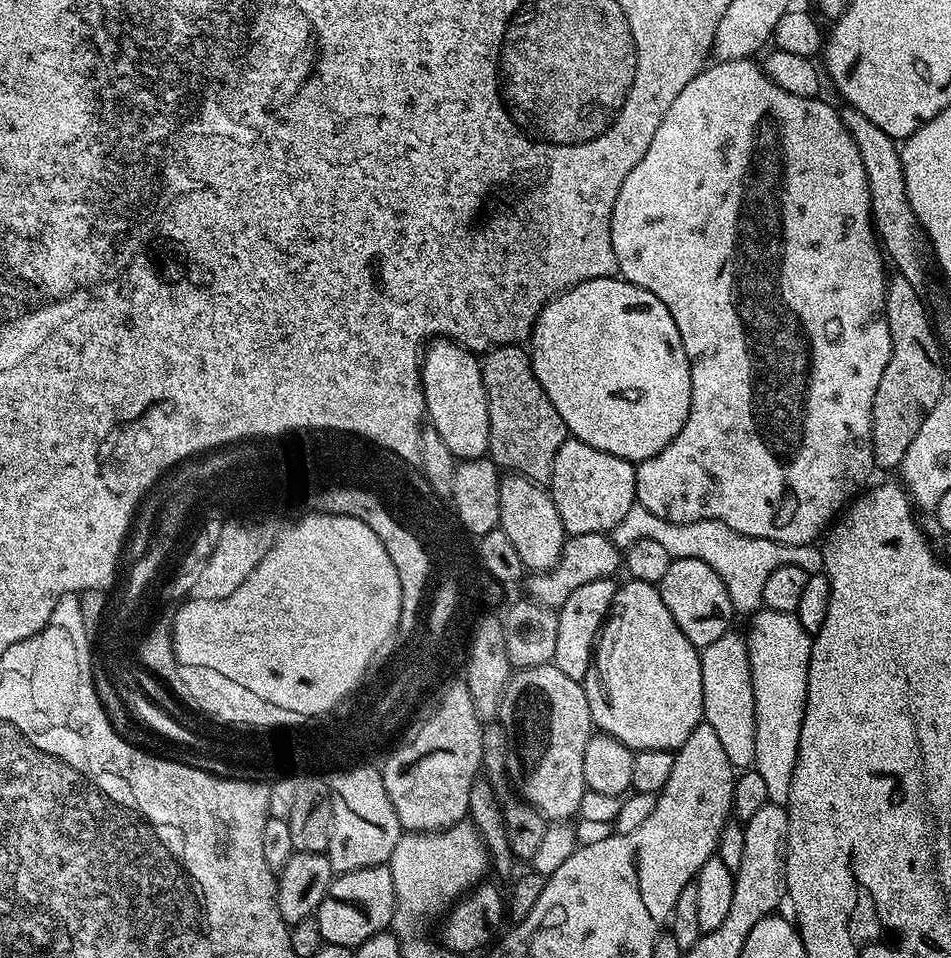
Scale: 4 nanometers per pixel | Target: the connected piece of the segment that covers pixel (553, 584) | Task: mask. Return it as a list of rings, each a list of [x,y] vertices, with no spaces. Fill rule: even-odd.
[[[591,532],[581,536],[569,535],[565,539],[564,549],[560,552],[556,565],[549,568],[547,572],[537,572],[527,577],[527,580],[529,579],[527,595],[535,603],[559,610],[566,602],[566,598],[570,598],[570,594],[574,594],[574,590],[578,590],[578,586],[586,586],[586,582],[594,582],[603,576],[615,577],[617,575],[615,572],[621,571],[621,568],[621,549],[616,548],[605,533]]]

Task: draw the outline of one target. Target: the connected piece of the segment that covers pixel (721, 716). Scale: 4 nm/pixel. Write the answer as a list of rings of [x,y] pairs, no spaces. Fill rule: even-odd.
[[[729,630],[718,638],[718,642],[710,642],[710,646],[699,649],[702,666],[702,702],[704,703],[704,720],[718,734],[722,747],[726,749],[726,758],[730,758],[733,768],[744,770],[755,761],[754,742],[756,741],[756,711],[754,710],[754,686],[750,674],[750,658],[748,657],[748,641],[736,630]]]

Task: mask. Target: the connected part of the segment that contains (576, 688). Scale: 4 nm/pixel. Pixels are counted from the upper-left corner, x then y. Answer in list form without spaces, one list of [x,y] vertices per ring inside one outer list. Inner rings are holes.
[[[543,664],[533,668],[521,668],[509,679],[508,688],[500,703],[498,722],[506,730],[511,747],[520,755],[524,773],[515,777],[519,795],[536,805],[536,809],[549,822],[568,822],[579,813],[582,796],[586,791],[582,774],[582,754],[586,754],[586,742],[594,734],[594,708],[588,705],[585,685],[574,678],[566,678],[555,664]]]

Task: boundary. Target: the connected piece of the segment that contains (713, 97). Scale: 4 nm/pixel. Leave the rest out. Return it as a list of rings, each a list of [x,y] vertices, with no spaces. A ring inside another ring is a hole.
[[[752,58],[721,60],[705,67],[703,72],[699,72],[688,83],[686,90],[682,90],[682,94],[678,94],[678,98],[674,98],[670,110],[666,110],[666,118],[662,118],[662,126],[658,126],[658,130],[654,134],[654,142],[650,142],[650,150],[646,150],[642,162],[638,162],[638,166],[634,166],[634,170],[630,170],[630,174],[626,174],[626,182],[622,182],[622,190],[618,190],[618,198],[614,202],[614,210],[612,211],[612,245],[614,246],[614,254],[618,258],[619,275],[642,290],[650,290],[650,294],[654,294],[654,298],[658,298],[658,302],[662,302],[662,306],[666,306],[666,310],[670,310],[670,318],[674,318],[674,326],[678,326],[682,346],[688,355],[690,374],[692,375],[690,410],[682,430],[656,456],[651,456],[649,460],[639,461],[636,470],[636,503],[644,506],[646,510],[650,510],[652,514],[656,514],[658,518],[665,519],[666,522],[690,523],[699,520],[717,520],[740,535],[766,538],[772,542],[811,544],[819,541],[825,535],[829,525],[841,515],[845,505],[865,487],[863,484],[867,482],[868,475],[874,472],[872,463],[874,390],[878,390],[878,381],[882,379],[882,370],[886,370],[886,362],[890,362],[892,357],[890,330],[884,309],[889,281],[889,277],[884,276],[886,256],[878,243],[878,235],[874,227],[871,192],[867,182],[866,168],[862,162],[862,154],[859,153],[858,146],[855,145],[855,138],[851,136],[850,130],[843,124],[839,111],[835,107],[832,109],[824,101],[824,98],[802,98],[798,94],[790,94],[786,90],[782,90],[764,73],[763,67]]]

